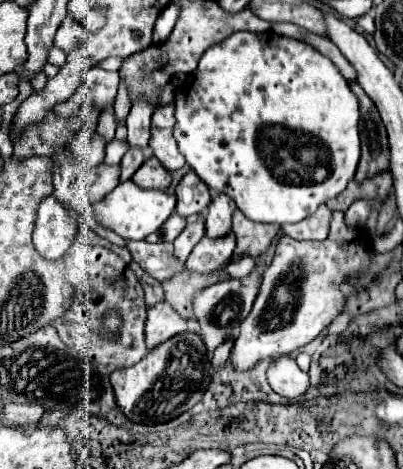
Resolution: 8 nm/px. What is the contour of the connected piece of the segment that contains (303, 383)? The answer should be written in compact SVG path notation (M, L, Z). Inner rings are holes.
M279 356L267 370L267 378L271 388L287 398L287 400L297 400L309 390L309 376L299 370L295 360L289 356Z

